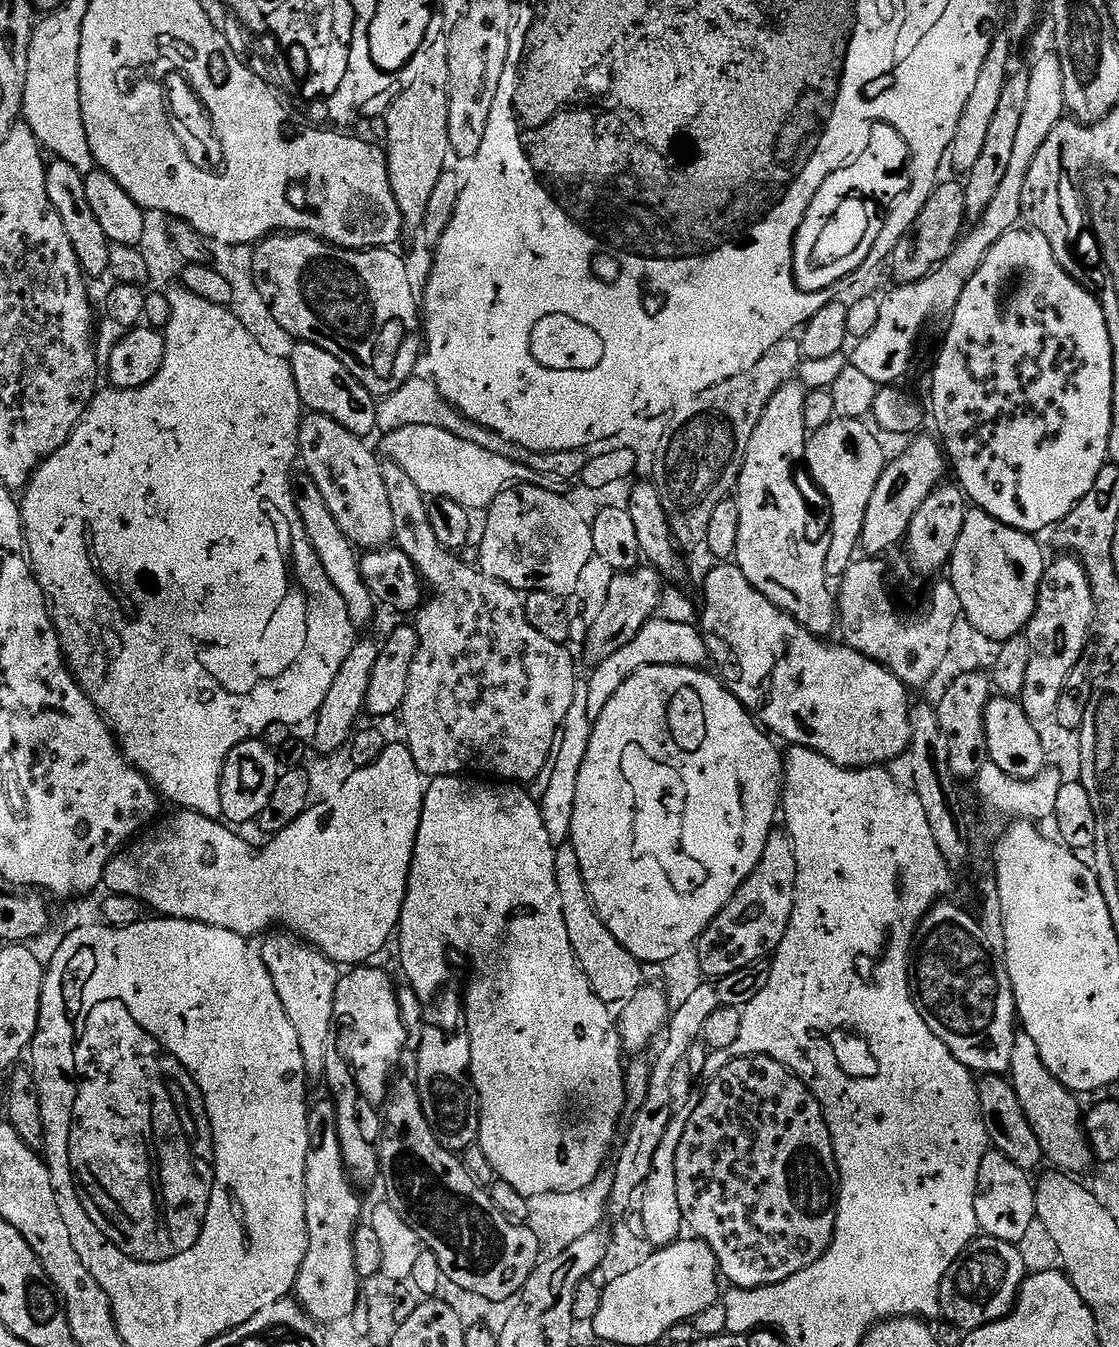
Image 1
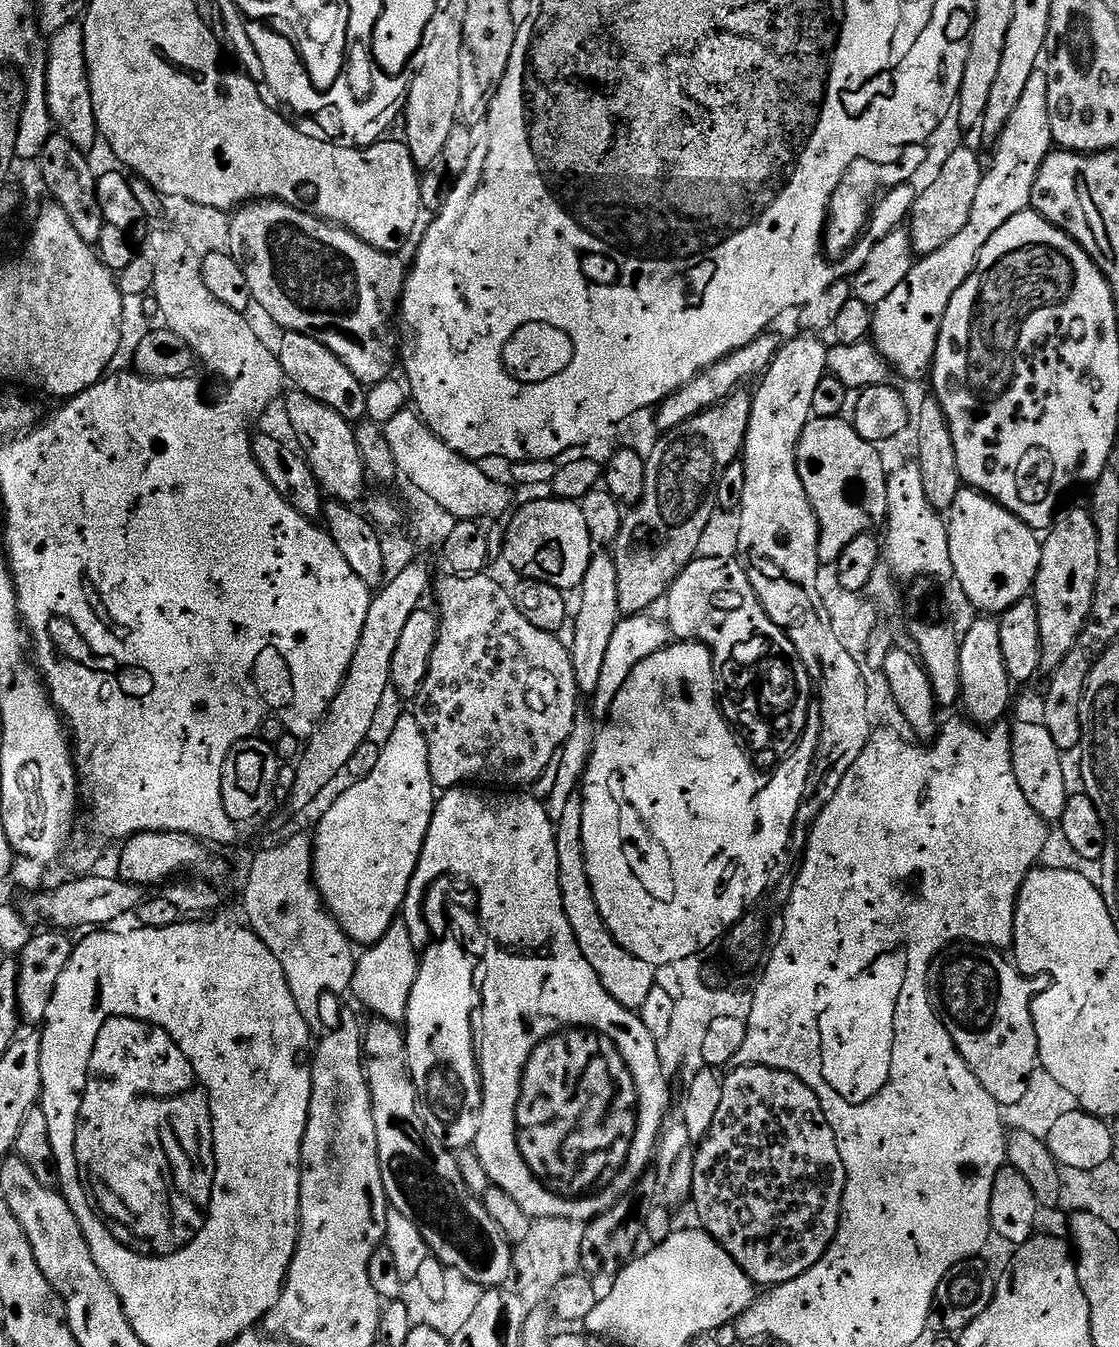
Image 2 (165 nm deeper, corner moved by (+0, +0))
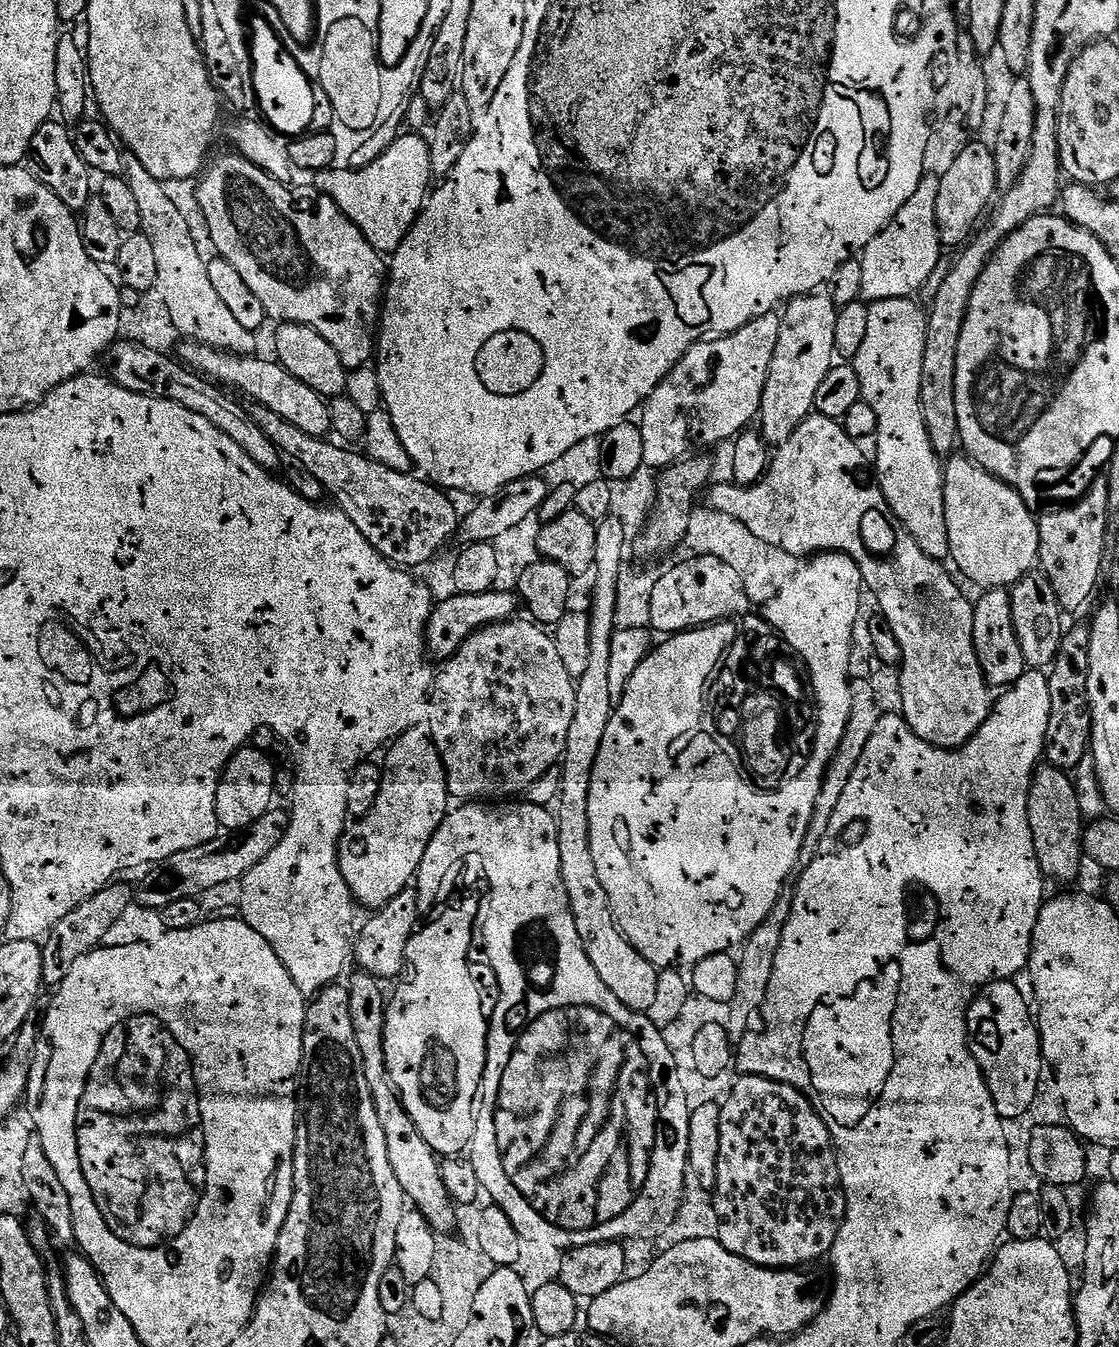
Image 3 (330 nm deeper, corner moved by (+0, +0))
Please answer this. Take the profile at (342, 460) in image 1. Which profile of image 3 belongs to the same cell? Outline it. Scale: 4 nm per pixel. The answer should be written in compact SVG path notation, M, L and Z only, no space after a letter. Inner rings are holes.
M193 339L181 341L177 345L176 354L179 361L188 368L229 389L237 388L232 389L237 393L245 392L246 395L253 396L251 399L255 403L274 410L274 414L282 414L282 418L286 418L286 422L294 422L298 430L306 430L306 434L322 437L327 437L332 432L329 401L306 386L306 382L301 382L290 374L279 361L266 362L254 354L232 354Z

